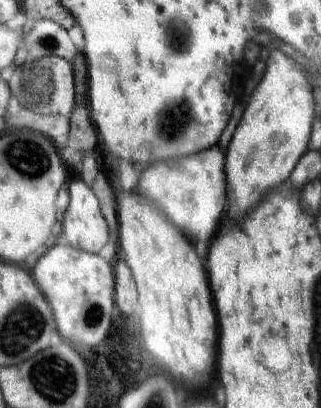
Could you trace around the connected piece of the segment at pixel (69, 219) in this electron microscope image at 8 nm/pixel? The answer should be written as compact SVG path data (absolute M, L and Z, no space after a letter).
M81 177L70 182L68 211L64 199L61 227L67 241L88 253L99 254L108 244L110 233L99 199Z

